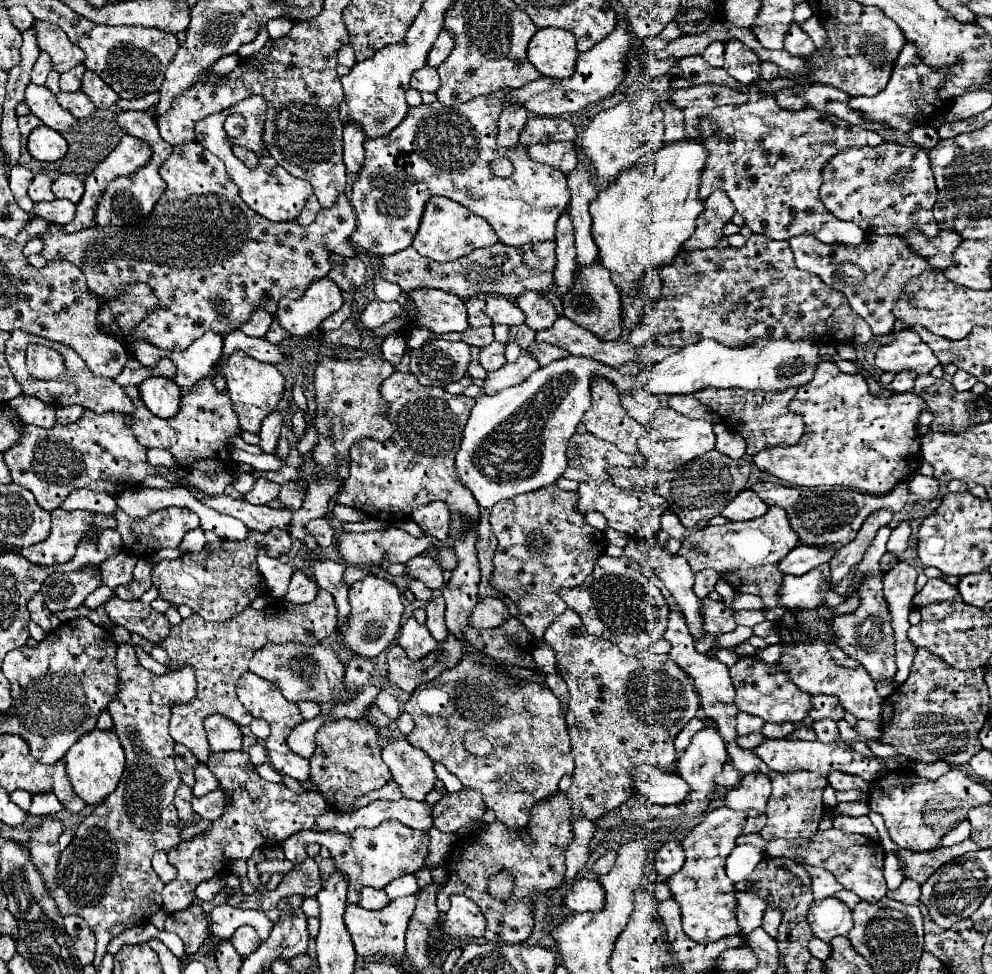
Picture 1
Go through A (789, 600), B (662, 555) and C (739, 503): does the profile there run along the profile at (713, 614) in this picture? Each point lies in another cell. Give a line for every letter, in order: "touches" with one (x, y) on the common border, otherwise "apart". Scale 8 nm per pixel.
A: apart
B: touches (701, 616)
C: apart

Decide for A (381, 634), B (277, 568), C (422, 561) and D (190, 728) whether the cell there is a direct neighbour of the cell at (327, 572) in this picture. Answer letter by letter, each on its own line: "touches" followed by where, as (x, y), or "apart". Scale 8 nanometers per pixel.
A: touches (349, 607)
B: apart
C: apart
D: touches (334, 603)

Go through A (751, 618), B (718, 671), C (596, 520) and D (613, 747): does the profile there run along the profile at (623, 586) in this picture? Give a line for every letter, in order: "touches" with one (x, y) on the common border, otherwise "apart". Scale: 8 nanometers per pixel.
A: apart
B: touches (667, 624)
C: apart
D: touches (598, 636)

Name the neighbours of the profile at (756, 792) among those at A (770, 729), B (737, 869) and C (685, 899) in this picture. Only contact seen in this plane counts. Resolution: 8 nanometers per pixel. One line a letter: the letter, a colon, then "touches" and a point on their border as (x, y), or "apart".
A: apart
B: apart
C: touches (734, 809)

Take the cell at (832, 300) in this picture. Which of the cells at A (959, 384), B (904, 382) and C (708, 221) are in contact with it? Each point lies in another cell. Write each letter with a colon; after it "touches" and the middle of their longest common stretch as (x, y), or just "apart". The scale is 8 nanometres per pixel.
A: apart
B: apart
C: touches (699, 248)

